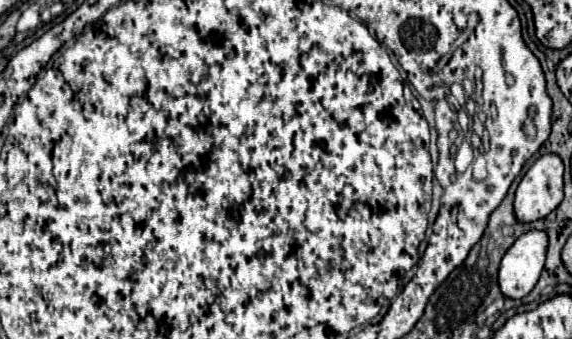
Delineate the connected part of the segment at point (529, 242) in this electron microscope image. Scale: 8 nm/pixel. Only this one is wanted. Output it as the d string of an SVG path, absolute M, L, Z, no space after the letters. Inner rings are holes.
M527 231L505 253L499 267L499 287L511 299L523 299L535 287L549 247L547 231Z

